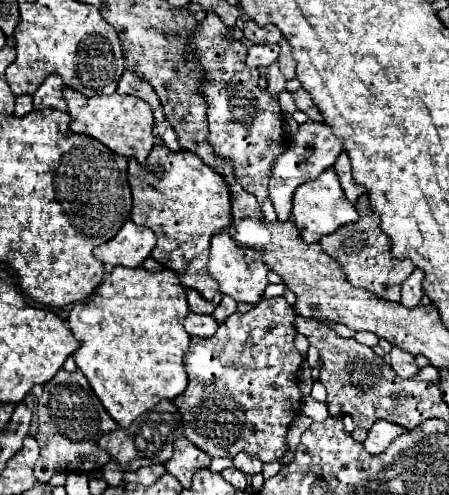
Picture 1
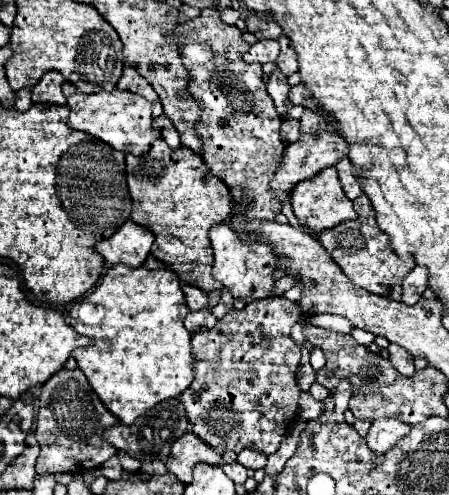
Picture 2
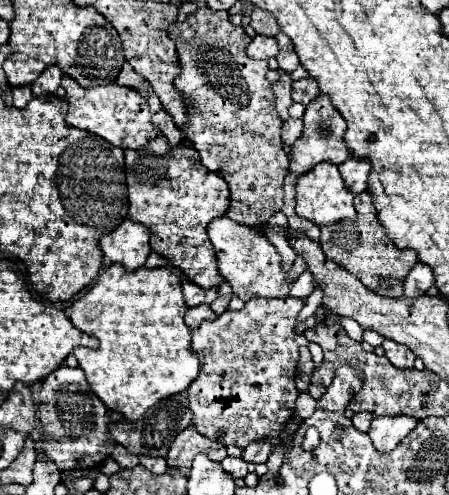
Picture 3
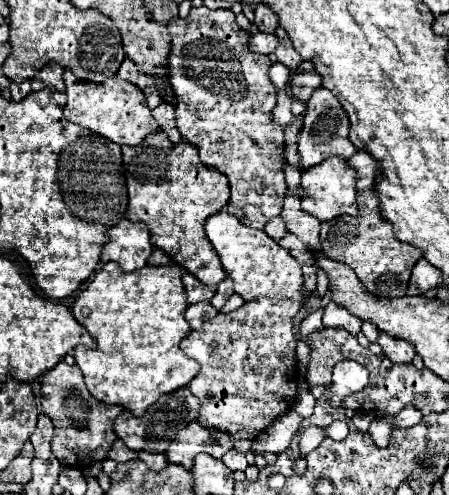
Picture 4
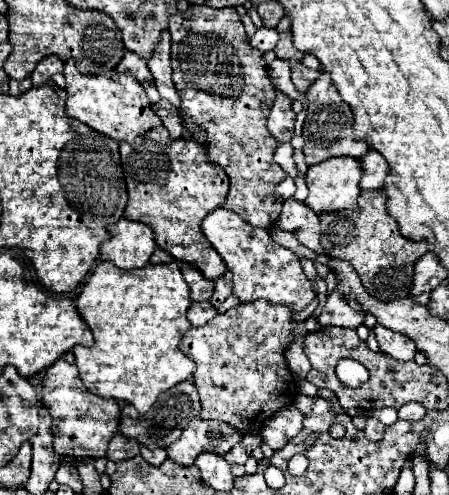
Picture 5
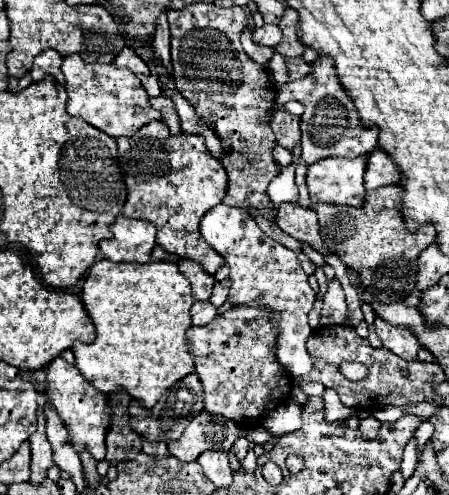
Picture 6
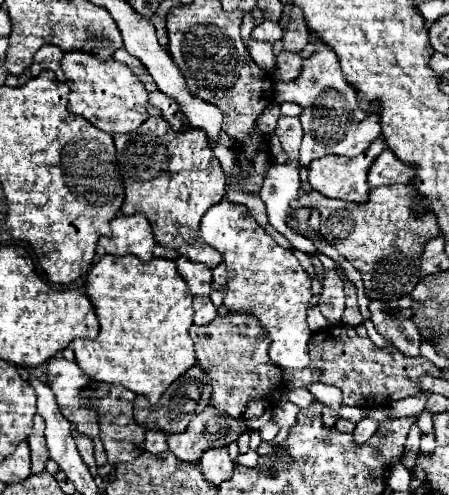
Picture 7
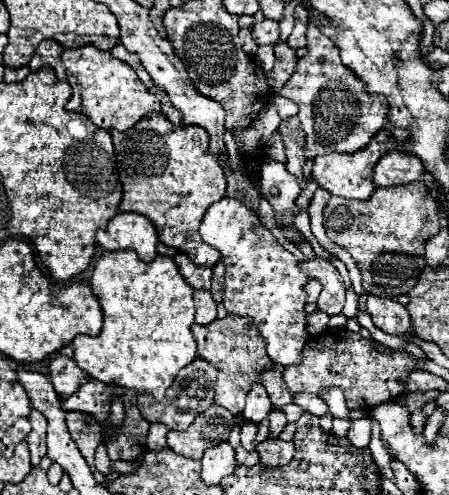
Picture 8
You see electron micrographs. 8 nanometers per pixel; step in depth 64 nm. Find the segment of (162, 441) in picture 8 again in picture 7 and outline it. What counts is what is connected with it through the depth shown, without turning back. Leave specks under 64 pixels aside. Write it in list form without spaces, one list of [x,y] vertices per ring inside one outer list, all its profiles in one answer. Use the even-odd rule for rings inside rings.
[[[148,430],[146,438],[144,438],[144,448],[152,454],[160,454],[164,450],[168,450],[166,446],[166,434],[158,432],[158,430]]]

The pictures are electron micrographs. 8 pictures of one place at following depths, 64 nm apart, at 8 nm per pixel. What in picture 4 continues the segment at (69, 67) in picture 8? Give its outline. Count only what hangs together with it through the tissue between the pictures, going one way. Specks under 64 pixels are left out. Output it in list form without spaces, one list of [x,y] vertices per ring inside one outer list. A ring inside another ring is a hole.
[[[64,70],[64,84],[66,84],[66,96],[68,96],[68,104],[64,108],[66,120],[96,132],[118,146],[124,146],[124,144],[136,146],[148,134],[154,134],[160,130],[160,126],[150,114],[144,94],[130,82],[108,78],[104,84],[90,84],[90,82],[80,82],[70,70]]]

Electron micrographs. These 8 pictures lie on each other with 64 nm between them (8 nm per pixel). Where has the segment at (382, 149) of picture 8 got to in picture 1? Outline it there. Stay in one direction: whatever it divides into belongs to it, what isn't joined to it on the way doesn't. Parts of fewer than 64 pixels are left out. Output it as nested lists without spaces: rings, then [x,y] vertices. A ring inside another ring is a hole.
[[[332,168],[324,170],[316,180],[310,180],[310,182],[304,182],[302,186],[298,186],[296,192],[294,192],[292,204],[294,204],[292,206],[294,224],[298,228],[300,238],[306,244],[316,244],[316,242],[320,242],[322,236],[332,234],[340,226],[352,224],[352,222],[358,220],[358,212],[356,212],[354,204],[346,200],[344,190],[340,188],[340,180],[338,180],[338,176],[336,176],[336,172]]]

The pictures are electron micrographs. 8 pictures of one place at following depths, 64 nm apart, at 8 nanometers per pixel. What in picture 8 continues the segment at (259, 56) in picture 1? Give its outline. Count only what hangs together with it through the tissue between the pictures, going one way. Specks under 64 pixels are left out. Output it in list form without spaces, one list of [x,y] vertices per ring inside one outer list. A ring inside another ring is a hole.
[[[262,20],[252,26],[252,38],[256,44],[276,44],[280,28],[276,20]]]

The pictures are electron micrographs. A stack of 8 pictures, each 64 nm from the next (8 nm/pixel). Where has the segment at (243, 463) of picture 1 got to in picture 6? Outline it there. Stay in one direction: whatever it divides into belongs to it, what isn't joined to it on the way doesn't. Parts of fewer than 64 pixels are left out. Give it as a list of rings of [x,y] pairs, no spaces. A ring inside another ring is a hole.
[[[284,402],[280,408],[272,410],[272,414],[266,416],[262,426],[270,432],[272,438],[280,438],[284,434],[296,432],[302,424],[302,406],[296,402]]]

